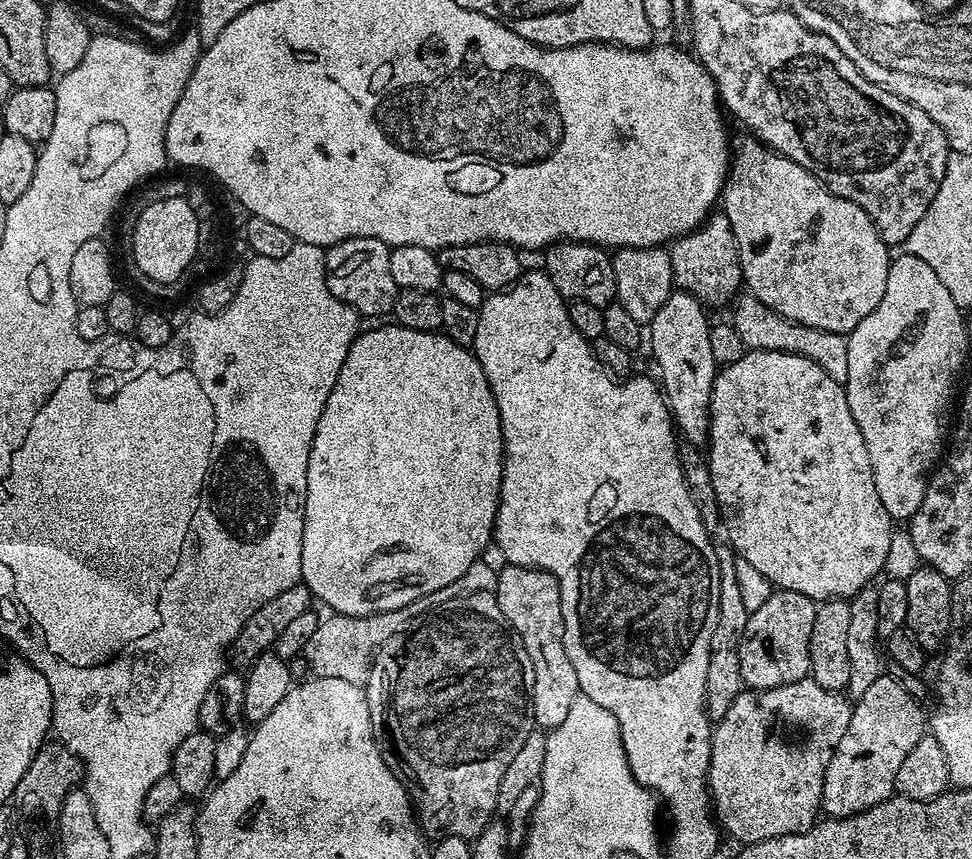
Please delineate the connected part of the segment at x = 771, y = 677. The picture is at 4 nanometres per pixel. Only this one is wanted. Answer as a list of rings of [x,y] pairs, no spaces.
[[[782,588],[773,590],[758,610],[748,613],[738,650],[745,689],[777,688],[809,679],[810,634],[814,630],[816,606],[817,601],[806,598],[806,594]]]

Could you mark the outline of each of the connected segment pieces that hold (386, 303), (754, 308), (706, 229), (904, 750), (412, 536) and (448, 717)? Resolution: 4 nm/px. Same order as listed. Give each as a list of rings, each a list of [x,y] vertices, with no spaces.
[[[350,238],[333,244],[324,254],[324,281],[344,304],[349,304],[361,317],[384,316],[391,313],[398,287],[390,272],[391,251],[378,238]]]
[[[750,294],[741,295],[735,301],[732,310],[730,322],[734,326],[734,330],[738,330],[738,335],[741,336],[744,345],[751,351],[785,352],[786,354],[798,354],[802,358],[810,358],[810,362],[818,362],[818,366],[822,366],[822,370],[826,370],[826,374],[830,374],[830,378],[834,378],[834,382],[847,385],[850,350],[845,333],[818,330],[818,326],[806,326],[788,320],[785,316],[780,316],[774,310],[770,310],[770,306],[758,302],[758,298],[754,298]]]
[[[722,210],[713,211],[700,227],[671,241],[670,262],[673,285],[681,292],[690,293],[709,309],[716,308],[719,304],[731,305],[744,284],[734,226],[730,226],[730,218],[726,218]]]
[[[881,674],[878,682],[862,694],[862,698],[852,705],[850,726],[846,726],[846,734],[842,734],[842,742],[834,750],[834,758],[830,758],[830,766],[826,766],[824,775],[824,798],[822,812],[825,817],[852,816],[856,812],[865,812],[878,806],[883,800],[890,799],[896,792],[896,779],[902,762],[914,746],[926,735],[926,712],[920,709],[921,701],[905,690],[899,679]]]
[[[389,322],[381,328],[372,328],[361,331],[356,340],[350,346],[346,354],[346,362],[342,362],[342,370],[338,370],[338,382],[334,382],[334,390],[330,390],[330,398],[326,398],[326,406],[322,410],[322,418],[318,418],[318,426],[314,430],[314,442],[310,446],[310,462],[306,470],[306,502],[304,503],[304,529],[302,530],[302,570],[300,578],[317,601],[320,600],[326,607],[338,616],[381,616],[384,612],[399,613],[399,608],[428,596],[431,592],[440,592],[443,588],[459,585],[460,579],[474,566],[474,562],[480,558],[485,546],[493,543],[496,530],[496,511],[500,501],[500,487],[502,486],[502,466],[504,465],[504,439],[502,438],[502,422],[498,414],[496,399],[492,393],[490,382],[486,382],[486,374],[478,362],[476,353],[458,346],[458,342],[451,340],[440,332],[423,332],[422,330],[410,330],[406,326]]]
[[[475,592],[474,594],[456,594],[453,600],[444,600],[437,608],[424,612],[412,624],[409,632],[397,631],[396,635],[381,644],[372,657],[372,669],[368,675],[366,691],[368,705],[373,721],[384,723],[400,760],[412,771],[416,784],[420,787],[418,796],[418,820],[422,828],[440,828],[440,832],[456,832],[454,838],[462,838],[469,842],[484,833],[485,828],[493,823],[492,816],[496,812],[498,802],[498,786],[502,786],[502,774],[506,774],[506,766],[518,754],[522,742],[534,731],[532,719],[532,698],[530,684],[526,679],[526,670],[530,669],[530,654],[526,654],[526,646],[522,646],[522,638],[510,626],[506,614],[498,610],[498,602],[492,592]]]

